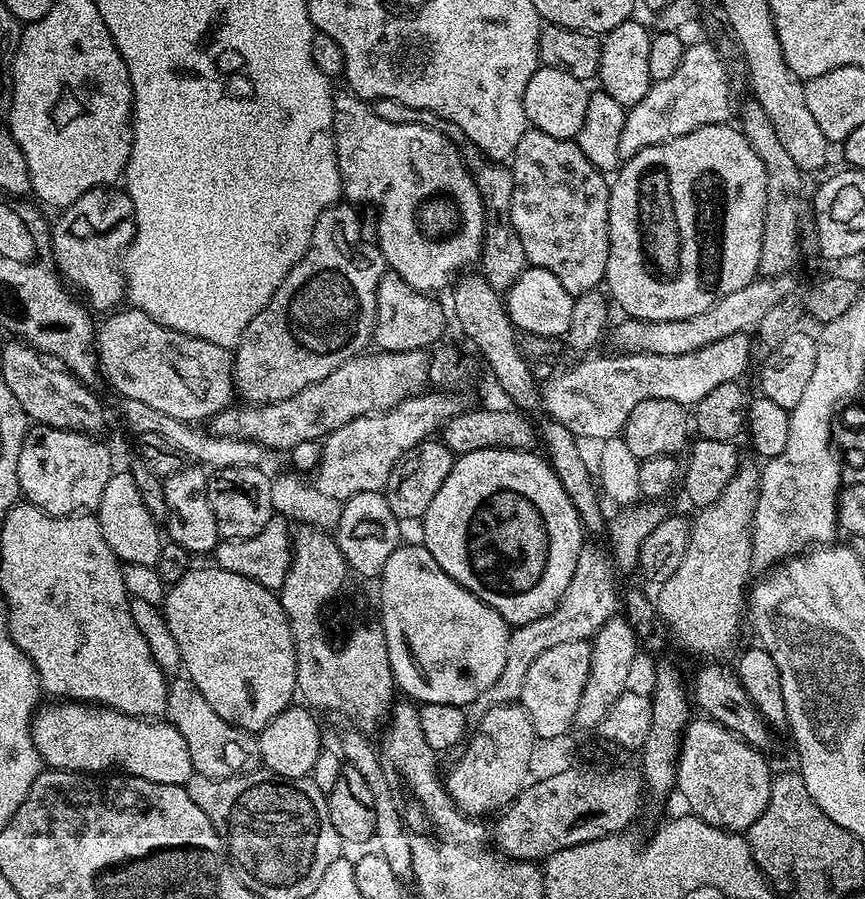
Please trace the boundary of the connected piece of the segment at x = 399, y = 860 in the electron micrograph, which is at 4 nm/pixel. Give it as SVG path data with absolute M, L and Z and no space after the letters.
M350 728L343 740L340 750L343 759L354 769L358 770L362 778L366 781L366 786L370 789L370 794L374 797L374 812L375 812L375 837L374 842L380 856L386 859L389 863L390 870L394 876L401 882L412 880L413 863L411 861L411 851L409 836L405 832L404 823L401 822L401 814L399 804L396 801L396 796L390 790L390 784L386 779L385 771L382 770L379 751L375 745L365 737L363 731L356 728Z

